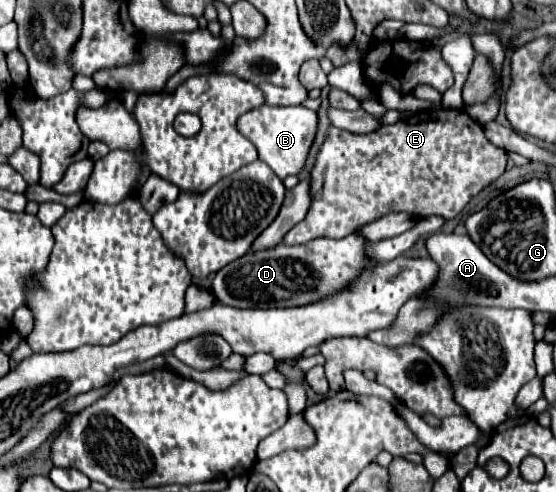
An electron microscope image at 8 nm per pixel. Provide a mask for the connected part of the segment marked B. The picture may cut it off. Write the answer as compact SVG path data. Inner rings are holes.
M261 106L257 110L251 110L243 114L237 122L237 128L249 138L257 152L259 160L267 162L273 172L283 180L287 176L299 174L305 168L309 150L313 146L315 134L317 134L317 112L309 110L305 106Z

